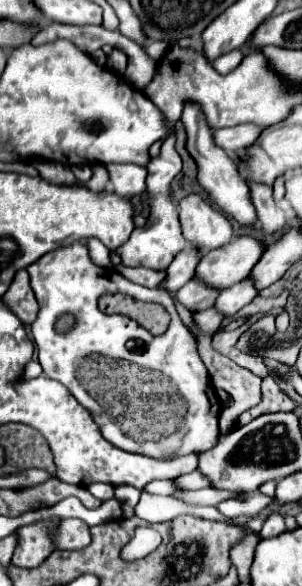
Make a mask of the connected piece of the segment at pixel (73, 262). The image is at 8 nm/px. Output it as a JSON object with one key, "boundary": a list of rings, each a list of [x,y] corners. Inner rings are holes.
{"boundary":[[[74,242],[70,246],[62,246],[44,254],[40,260],[28,266],[28,274],[32,290],[40,304],[38,318],[32,324],[32,336],[44,374],[52,380],[58,380],[72,392],[72,396],[92,414],[94,422],[108,442],[126,452],[142,454],[148,458],[170,458],[170,454],[202,454],[204,450],[216,446],[220,438],[218,414],[222,410],[222,404],[214,392],[204,362],[200,360],[196,338],[182,324],[172,296],[168,296],[164,290],[150,290],[134,284],[114,268],[96,266],[88,256],[86,242]],[[102,294],[124,294],[134,300],[162,304],[170,314],[168,330],[154,336],[136,320],[124,314],[104,314],[98,308],[98,300],[102,298]],[[66,314],[74,316],[74,326],[66,332],[56,332],[56,320]]]}

